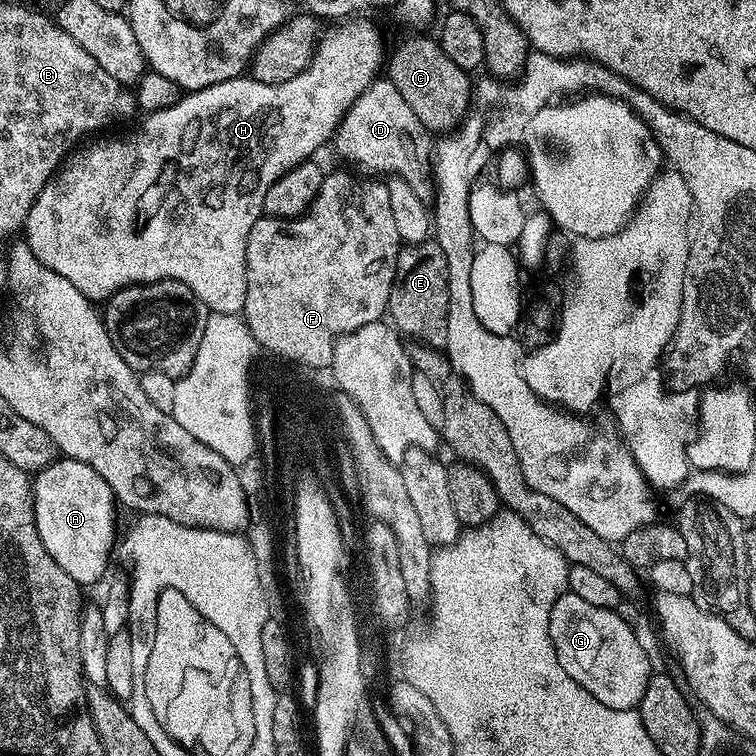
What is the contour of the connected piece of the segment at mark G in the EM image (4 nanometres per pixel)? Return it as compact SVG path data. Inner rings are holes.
M565 591L554 602L554 610L550 610L550 638L554 642L554 650L558 654L558 662L562 662L562 670L574 678L602 706L610 706L614 710L635 709L639 705L642 694L646 694L646 686L649 678L654 675L654 668L648 661L649 649L638 642L634 630L622 622L622 618L616 613L614 608L603 608L602 606L593 606L583 598L578 598L578 594Z

